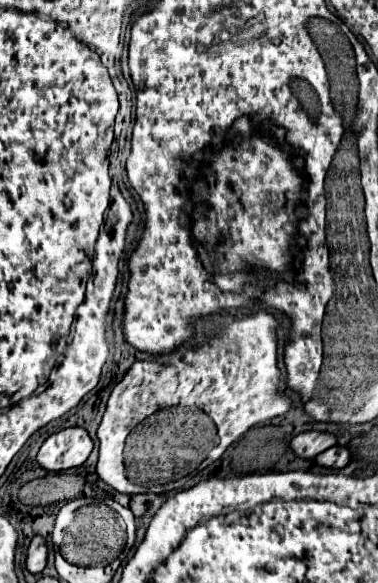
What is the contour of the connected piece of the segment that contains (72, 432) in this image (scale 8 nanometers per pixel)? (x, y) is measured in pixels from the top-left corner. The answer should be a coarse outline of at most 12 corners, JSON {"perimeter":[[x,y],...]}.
{"perimeter":[[62,429],[42,443],[46,471],[82,465],[92,447],[84,429]]}

